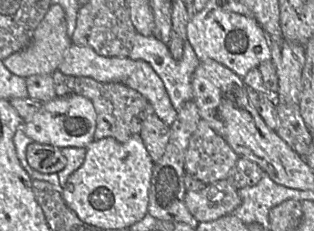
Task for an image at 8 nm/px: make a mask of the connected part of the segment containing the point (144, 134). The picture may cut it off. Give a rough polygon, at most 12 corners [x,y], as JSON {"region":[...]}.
{"region":[[149,103],[140,136],[156,163],[165,153],[170,126]]}

